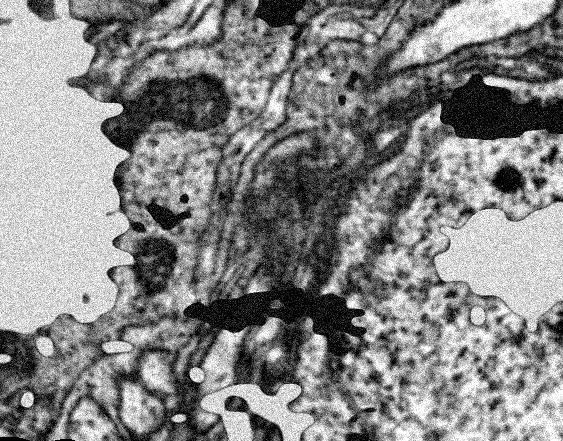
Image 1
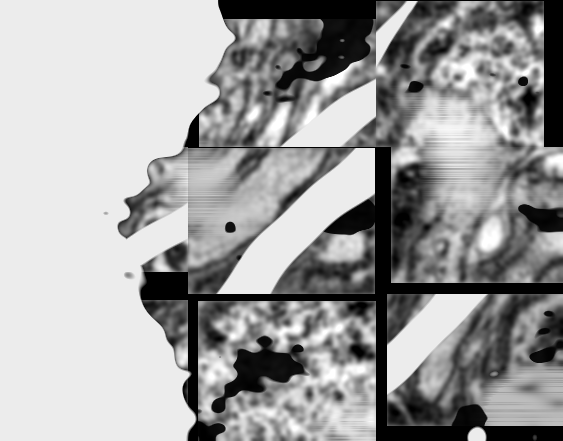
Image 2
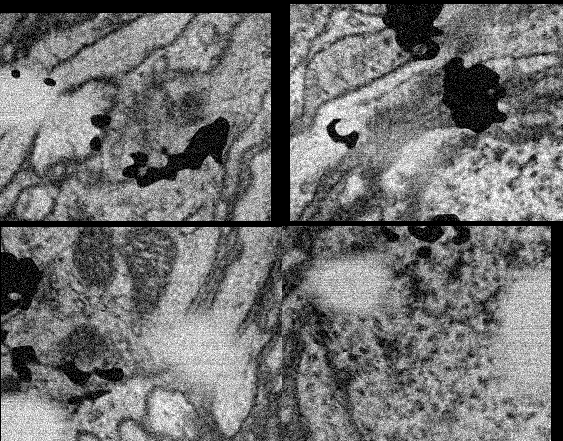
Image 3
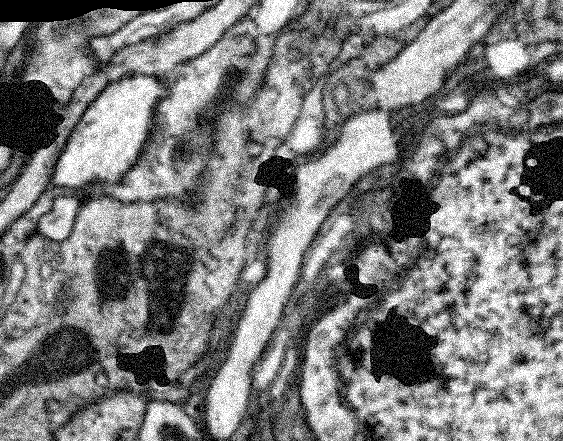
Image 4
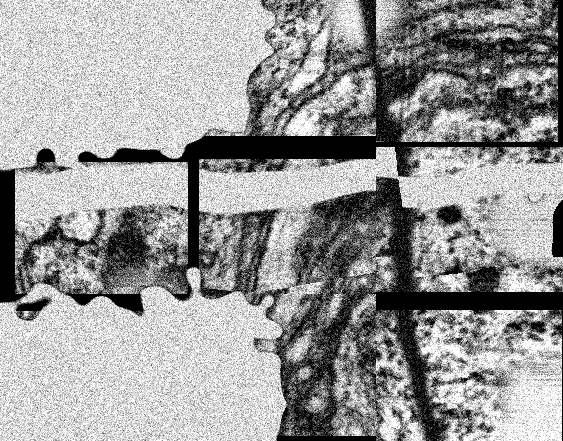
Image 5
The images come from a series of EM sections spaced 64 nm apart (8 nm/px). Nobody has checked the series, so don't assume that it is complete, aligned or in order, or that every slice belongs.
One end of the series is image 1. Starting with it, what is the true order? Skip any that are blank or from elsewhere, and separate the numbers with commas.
1, 5, 3, 4, 2

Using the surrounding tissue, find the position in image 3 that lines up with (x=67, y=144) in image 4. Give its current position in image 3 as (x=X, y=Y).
(x=35, y=135)

